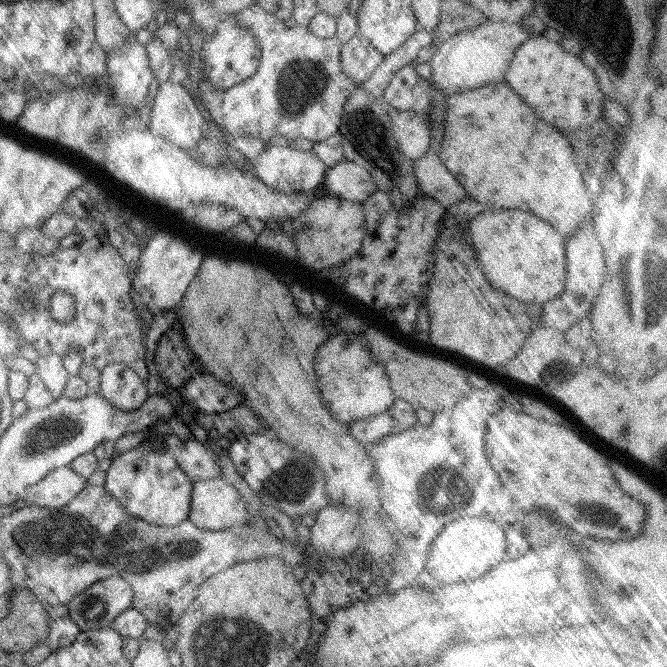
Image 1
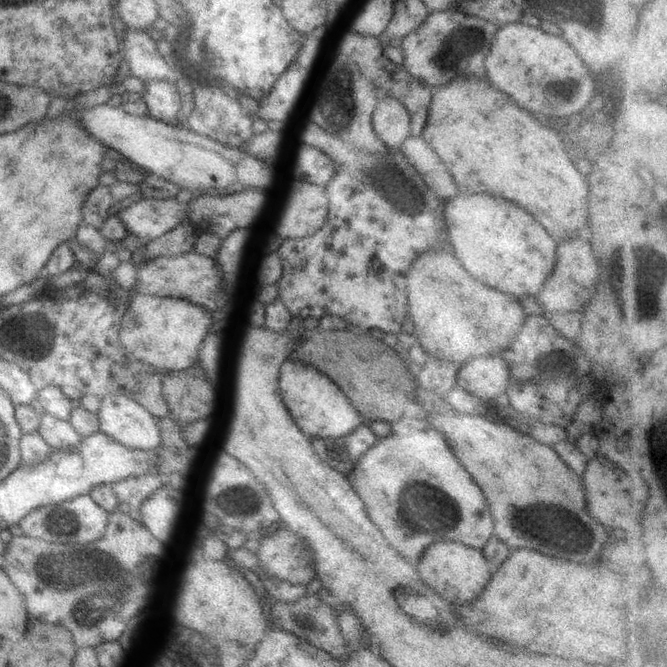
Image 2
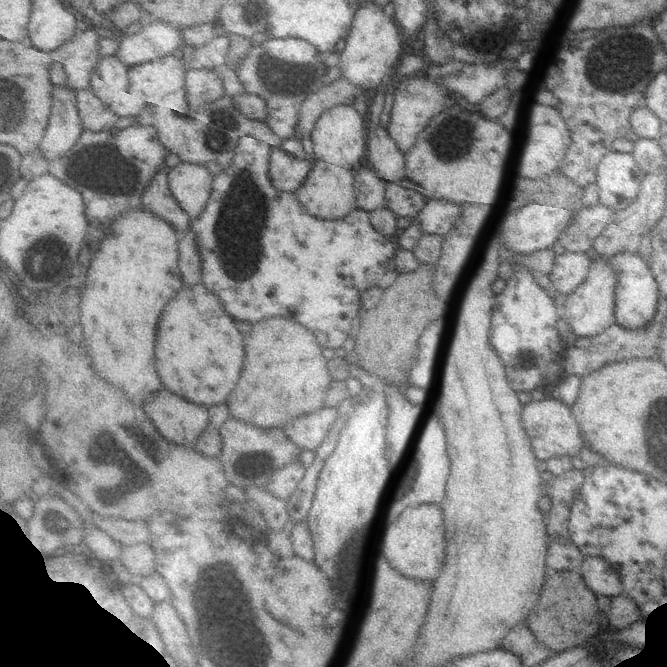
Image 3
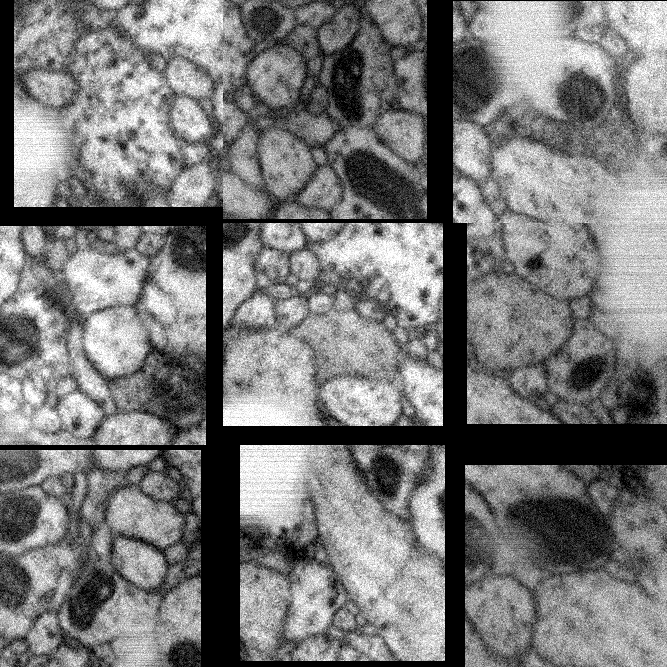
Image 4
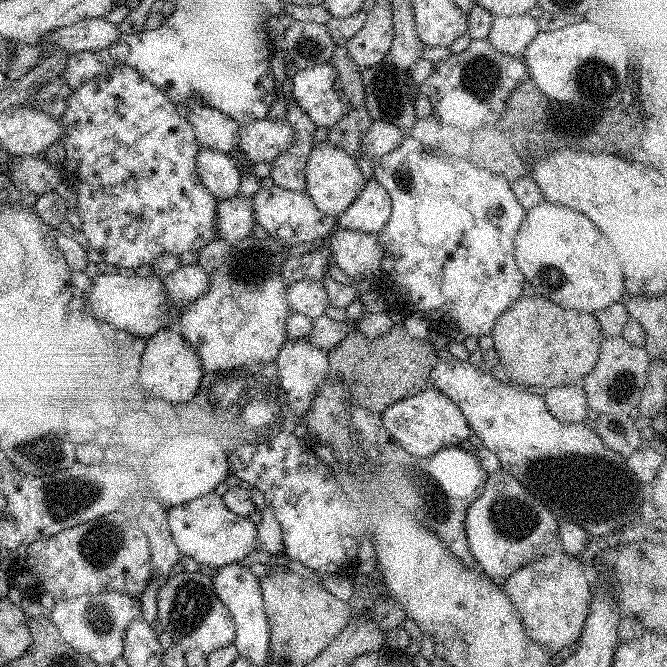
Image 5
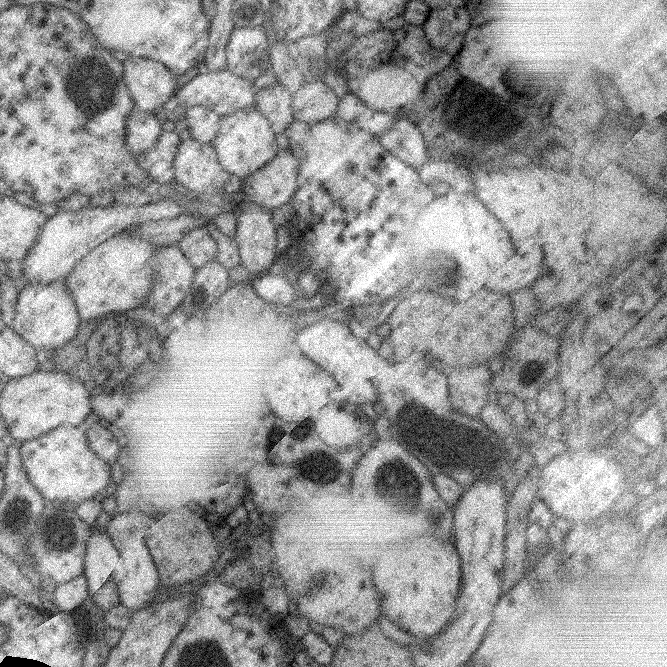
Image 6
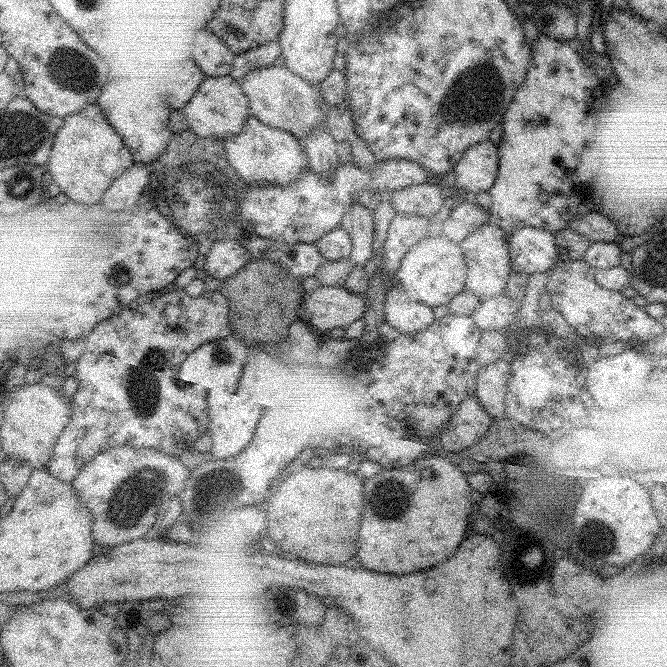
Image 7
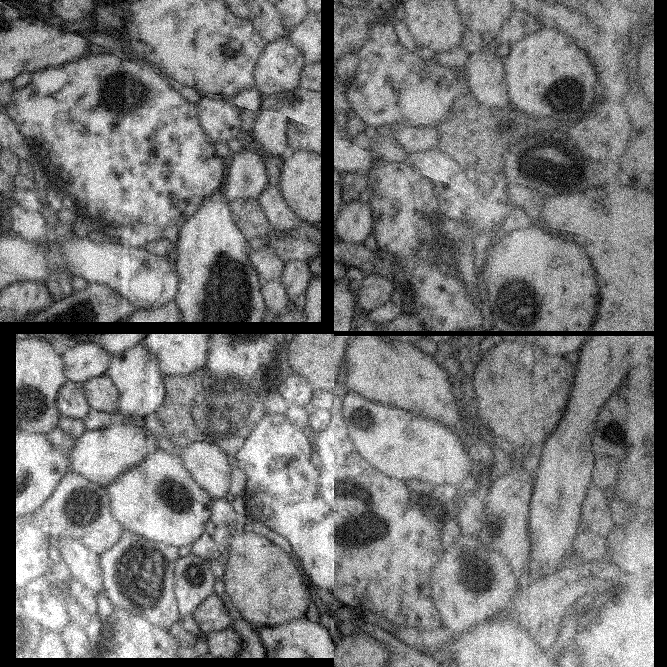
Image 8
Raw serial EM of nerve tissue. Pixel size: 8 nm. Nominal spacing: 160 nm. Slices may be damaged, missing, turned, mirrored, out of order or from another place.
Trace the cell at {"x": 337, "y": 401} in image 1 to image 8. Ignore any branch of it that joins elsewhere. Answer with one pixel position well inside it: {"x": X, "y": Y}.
{"x": 407, "y": 447}

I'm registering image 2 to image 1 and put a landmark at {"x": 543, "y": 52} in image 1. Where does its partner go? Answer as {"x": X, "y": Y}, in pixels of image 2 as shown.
{"x": 526, "y": 34}

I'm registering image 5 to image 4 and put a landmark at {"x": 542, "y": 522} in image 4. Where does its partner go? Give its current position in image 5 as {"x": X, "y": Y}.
{"x": 580, "y": 490}

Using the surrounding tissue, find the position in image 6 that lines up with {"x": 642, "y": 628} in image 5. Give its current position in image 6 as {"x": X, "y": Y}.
{"x": 507, "y": 606}

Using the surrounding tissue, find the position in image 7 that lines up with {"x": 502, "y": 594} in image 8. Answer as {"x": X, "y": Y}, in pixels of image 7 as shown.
{"x": 103, "y": 535}

